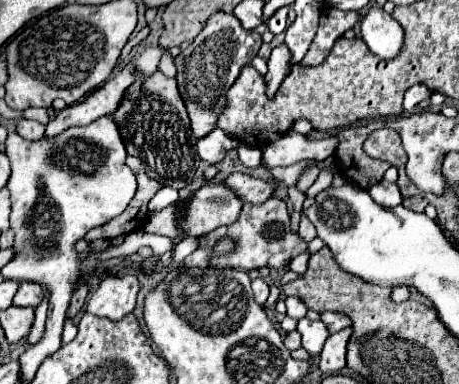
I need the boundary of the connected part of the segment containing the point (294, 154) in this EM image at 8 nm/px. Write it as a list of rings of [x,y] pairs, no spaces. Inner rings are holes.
[[[285,132],[263,150],[267,166],[291,166],[301,160],[325,160],[335,152],[335,136],[311,140],[297,132]]]

